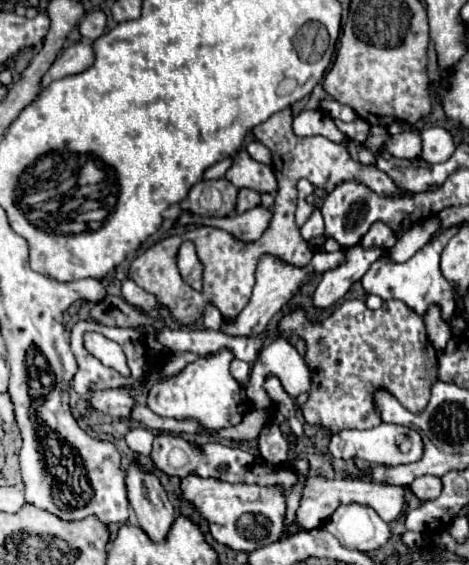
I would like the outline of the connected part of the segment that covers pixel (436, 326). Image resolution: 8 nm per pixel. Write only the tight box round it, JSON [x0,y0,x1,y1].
[423,307,451,349]

